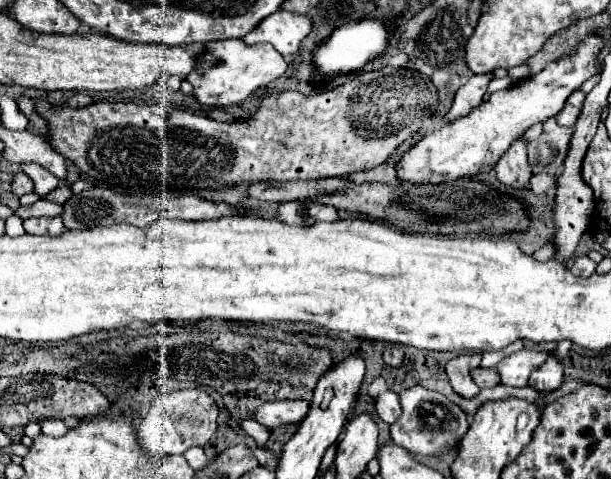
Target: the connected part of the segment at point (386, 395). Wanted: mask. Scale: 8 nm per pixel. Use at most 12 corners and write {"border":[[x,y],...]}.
{"border":[[398,394],[374,396],[374,412],[382,422],[394,424],[402,412]]}

